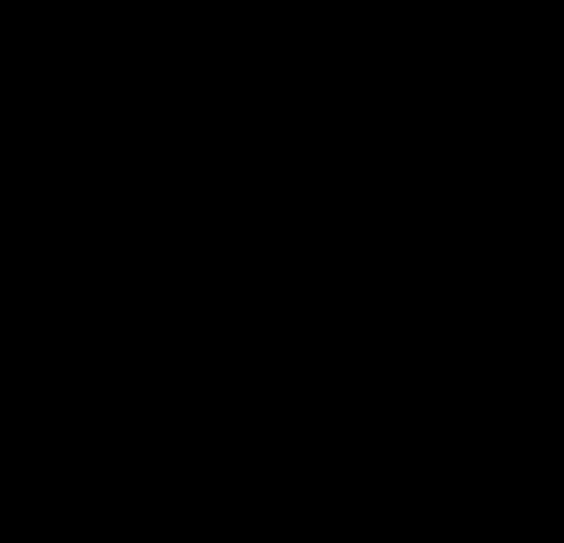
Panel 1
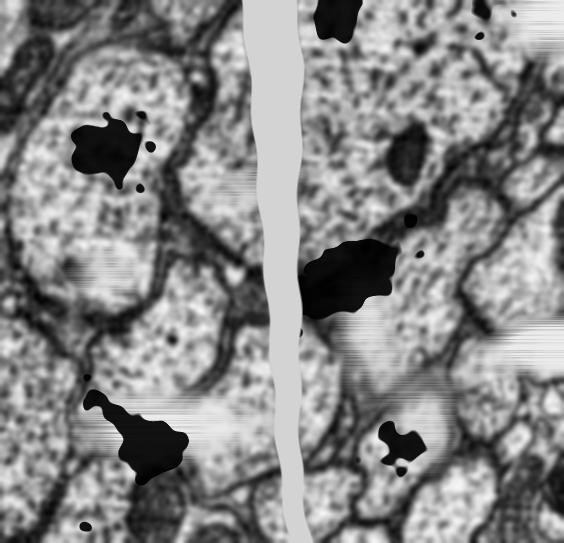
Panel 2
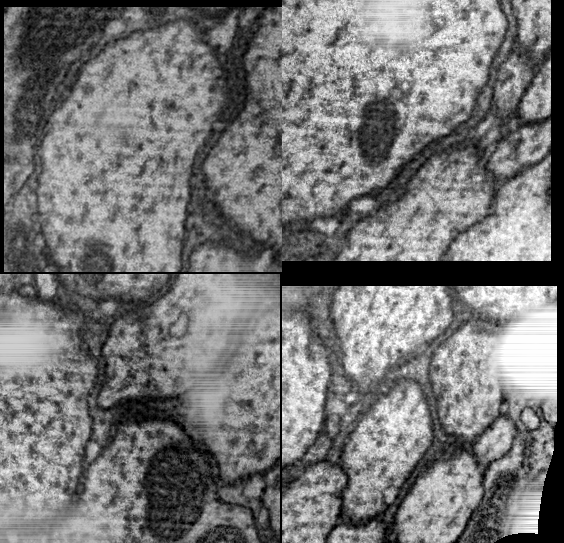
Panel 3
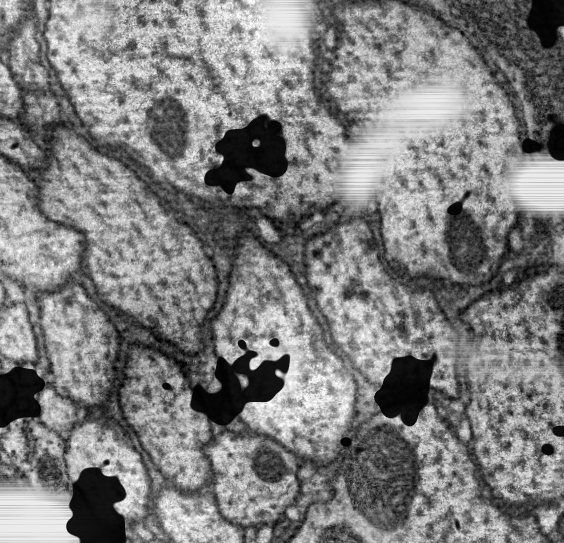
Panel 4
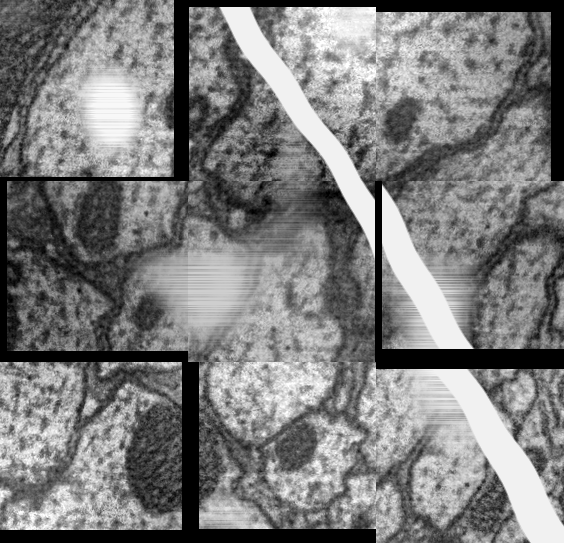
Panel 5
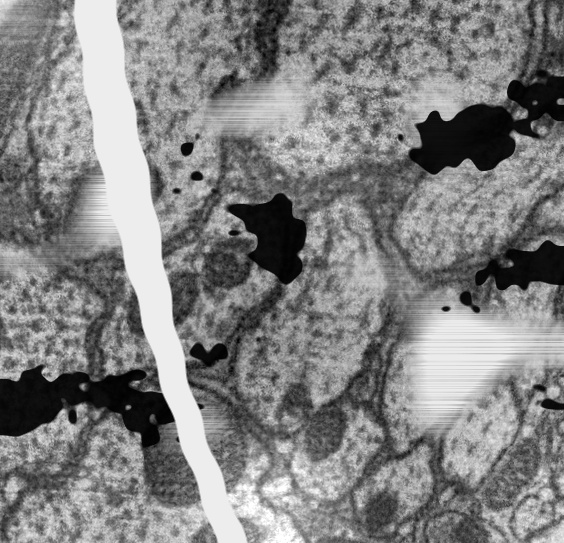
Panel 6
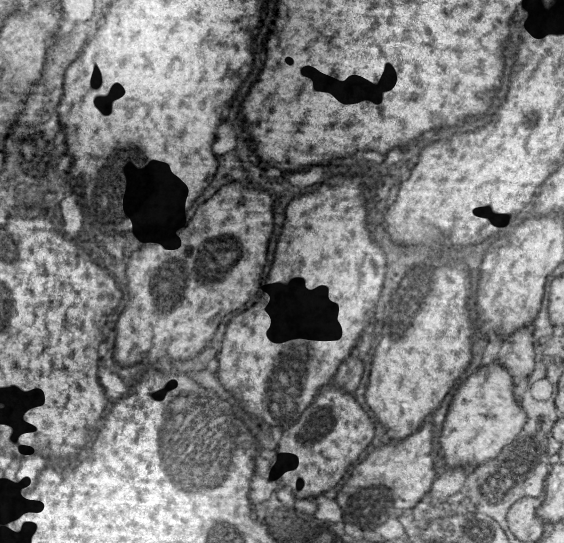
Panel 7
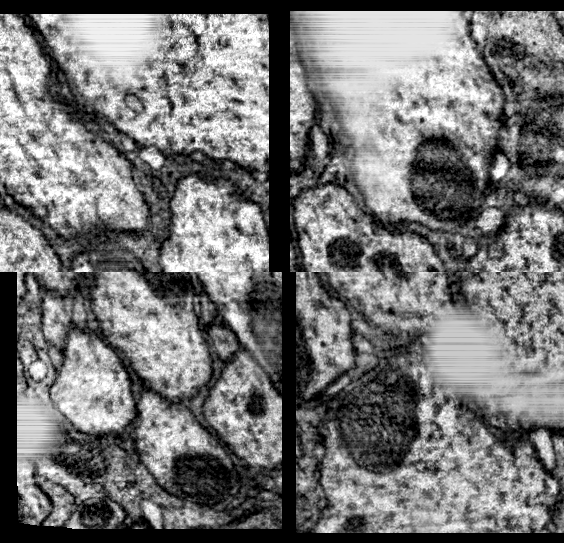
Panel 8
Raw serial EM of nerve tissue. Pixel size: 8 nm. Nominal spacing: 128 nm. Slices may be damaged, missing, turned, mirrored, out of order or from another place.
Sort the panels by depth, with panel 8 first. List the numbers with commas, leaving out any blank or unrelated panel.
8, 7, 6, 5, 4, 3, 2

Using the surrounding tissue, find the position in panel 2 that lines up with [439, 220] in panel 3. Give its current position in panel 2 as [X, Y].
[469, 229]

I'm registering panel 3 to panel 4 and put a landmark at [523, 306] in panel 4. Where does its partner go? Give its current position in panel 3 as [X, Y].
[38, 308]

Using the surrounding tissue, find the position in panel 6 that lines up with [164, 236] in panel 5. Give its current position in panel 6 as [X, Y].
[188, 235]

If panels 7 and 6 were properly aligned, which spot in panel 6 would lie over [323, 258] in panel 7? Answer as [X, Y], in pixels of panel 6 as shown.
[343, 254]

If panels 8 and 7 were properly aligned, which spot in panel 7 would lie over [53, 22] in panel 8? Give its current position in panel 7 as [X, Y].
[497, 8]

